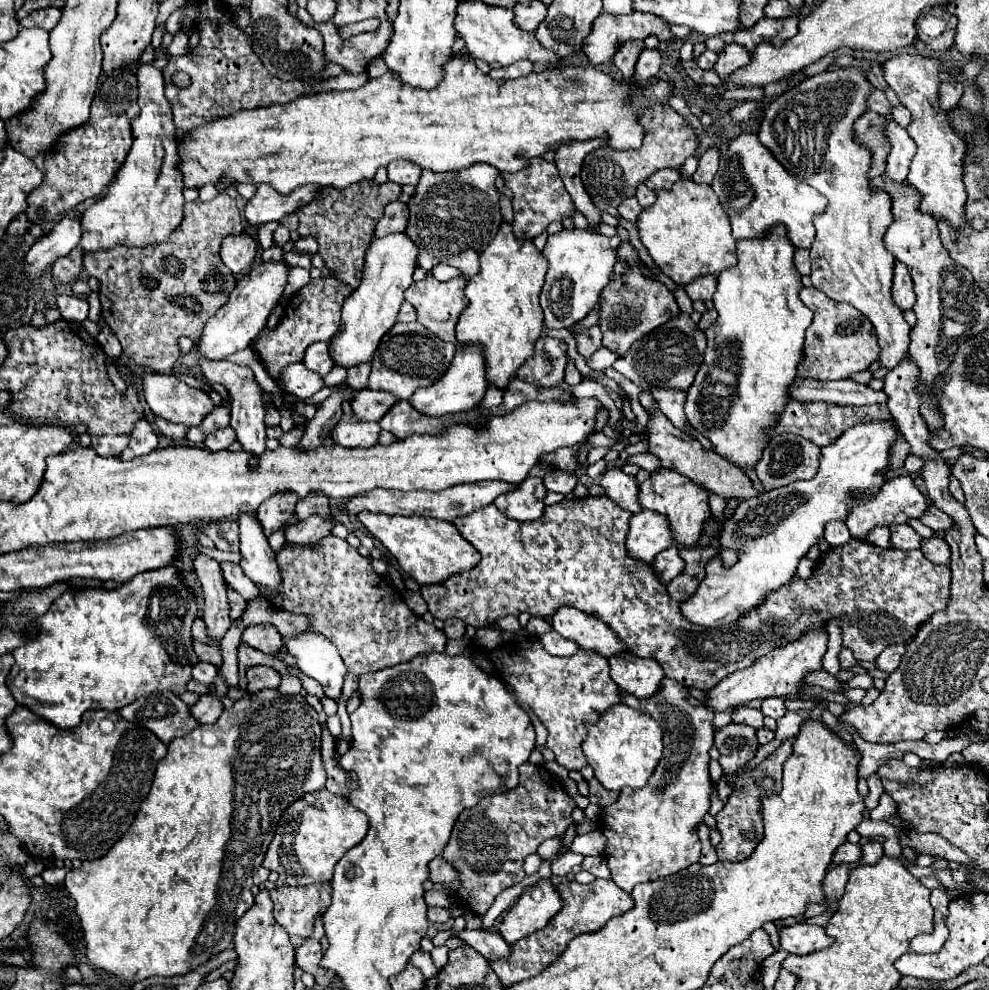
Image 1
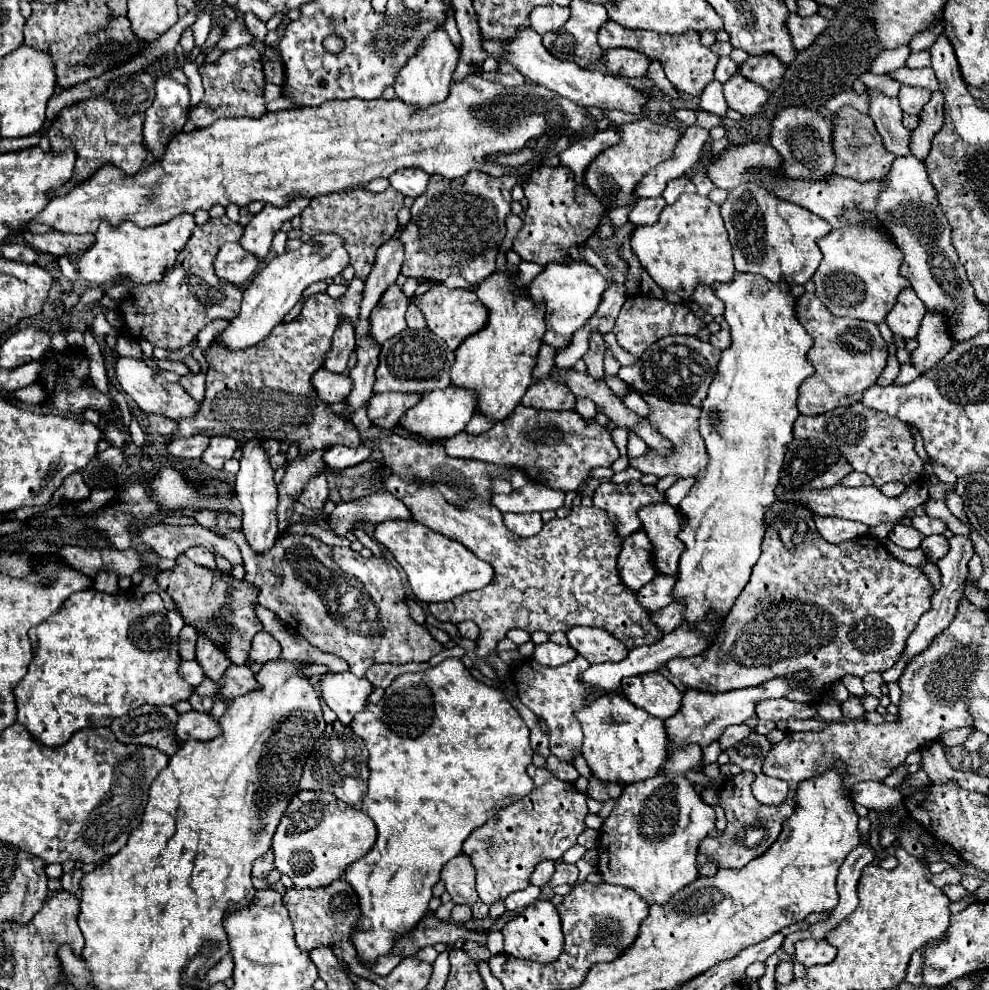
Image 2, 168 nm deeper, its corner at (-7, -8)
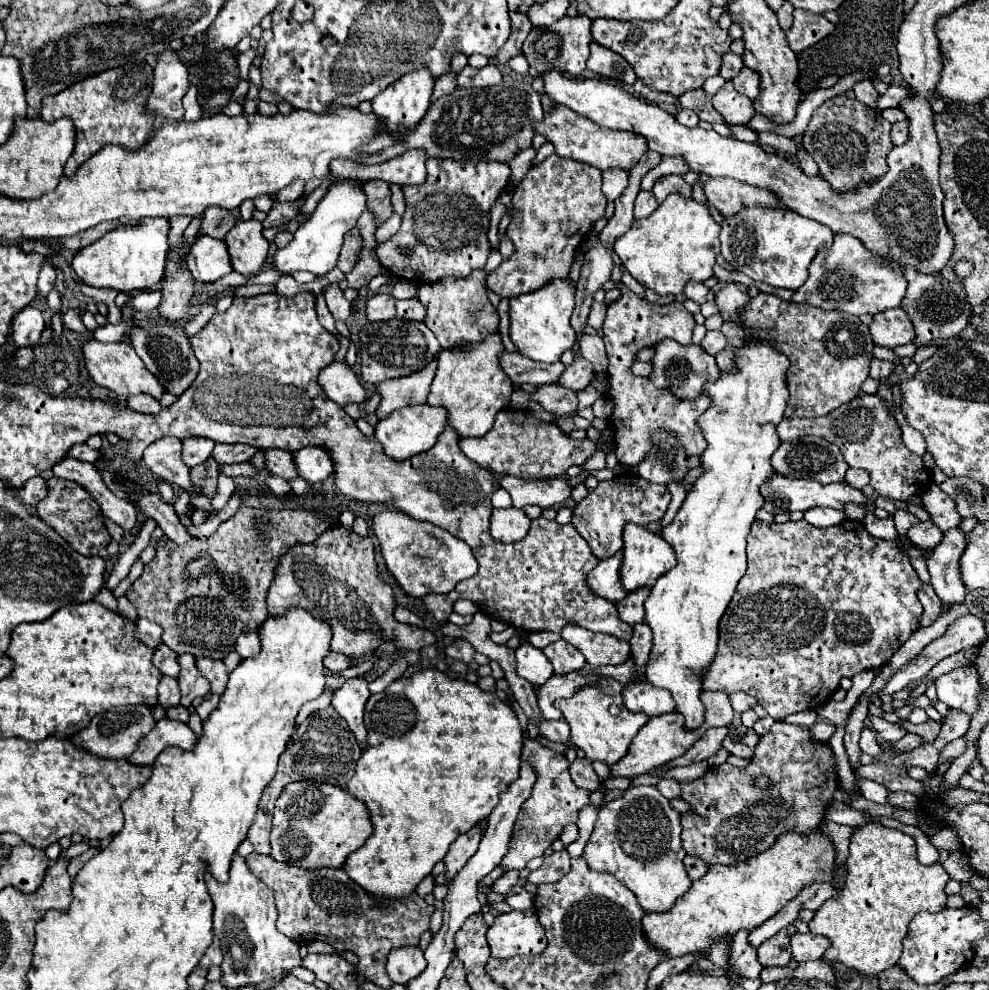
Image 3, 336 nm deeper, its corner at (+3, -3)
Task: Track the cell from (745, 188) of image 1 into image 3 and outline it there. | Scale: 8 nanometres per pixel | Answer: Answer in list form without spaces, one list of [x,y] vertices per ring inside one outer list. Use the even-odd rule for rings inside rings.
[[[744,208],[732,218],[726,218],[720,230],[722,256],[738,272],[752,280],[766,282],[774,288],[798,290],[808,280],[808,268],[820,250],[826,250],[834,238],[828,226],[822,226],[792,210]]]

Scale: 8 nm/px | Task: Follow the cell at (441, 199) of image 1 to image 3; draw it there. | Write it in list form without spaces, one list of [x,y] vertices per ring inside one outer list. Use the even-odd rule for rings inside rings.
[[[430,158],[426,166],[428,178],[422,184],[422,198],[416,198],[412,204],[408,202],[400,232],[388,242],[378,244],[376,254],[386,270],[412,284],[432,284],[446,276],[466,278],[488,260],[490,244],[486,232],[490,226],[490,208],[508,184],[510,168],[502,162],[470,164],[450,158]],[[398,246],[410,246],[414,254],[406,258],[398,252]]]

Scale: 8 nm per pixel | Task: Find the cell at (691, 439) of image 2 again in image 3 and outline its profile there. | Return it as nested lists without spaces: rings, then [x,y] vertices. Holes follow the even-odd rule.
[[[622,286],[622,296],[608,306],[606,320],[602,324],[604,332],[604,344],[608,352],[608,386],[606,396],[614,404],[612,416],[608,420],[608,426],[612,430],[612,438],[616,444],[616,456],[620,464],[636,466],[650,450],[650,434],[658,428],[672,430],[680,436],[688,456],[702,454],[706,450],[706,438],[702,438],[702,430],[698,430],[698,416],[702,416],[710,408],[710,396],[700,394],[698,398],[678,398],[670,394],[670,390],[658,390],[648,378],[640,378],[632,374],[632,364],[636,360],[636,352],[648,346],[656,346],[664,338],[672,338],[684,346],[690,346],[692,342],[692,330],[696,322],[692,314],[680,304],[672,302],[666,306],[650,304],[636,294],[632,294],[628,288]]]

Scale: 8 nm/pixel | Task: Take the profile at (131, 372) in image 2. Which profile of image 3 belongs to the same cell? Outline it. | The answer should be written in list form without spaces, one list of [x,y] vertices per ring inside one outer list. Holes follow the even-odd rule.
[[[92,338],[92,340],[82,344],[82,356],[84,356],[84,364],[86,364],[86,370],[88,370],[90,378],[98,386],[104,386],[104,388],[108,388],[108,390],[112,390],[116,394],[124,394],[124,396],[150,394],[154,398],[160,398],[164,394],[162,384],[154,378],[154,374],[138,358],[134,348],[130,344],[126,344],[126,342],[106,344],[106,342],[100,342],[100,340]]]

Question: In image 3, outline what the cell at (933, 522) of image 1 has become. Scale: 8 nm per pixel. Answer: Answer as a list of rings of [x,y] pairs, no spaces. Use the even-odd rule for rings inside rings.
[[[896,510],[894,512],[894,526],[898,528],[898,534],[906,534],[914,524],[918,524],[920,520],[914,516],[914,514],[910,514],[910,512],[906,512],[906,510]]]

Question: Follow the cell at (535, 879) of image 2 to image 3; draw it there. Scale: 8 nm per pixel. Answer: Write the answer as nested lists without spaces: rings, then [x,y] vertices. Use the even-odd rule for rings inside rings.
[[[508,870],[502,878],[498,878],[498,880],[494,882],[492,890],[498,892],[498,894],[506,894],[516,882],[518,882],[518,872],[516,872],[516,870]]]

